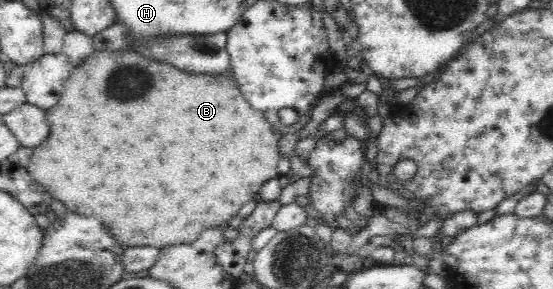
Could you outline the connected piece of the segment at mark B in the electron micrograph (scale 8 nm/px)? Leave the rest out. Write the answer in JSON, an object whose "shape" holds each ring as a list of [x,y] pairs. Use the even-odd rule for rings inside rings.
{"shape":[[[94,50],[82,65],[74,67],[70,79],[65,81],[62,101],[58,101],[50,111],[46,110],[46,121],[50,125],[48,139],[34,149],[30,155],[27,173],[39,186],[44,187],[52,199],[58,199],[64,203],[64,207],[72,213],[100,215],[100,223],[110,231],[110,235],[120,241],[126,247],[152,247],[163,248],[173,246],[174,243],[191,244],[205,229],[222,226],[238,216],[240,208],[248,201],[254,200],[258,189],[268,181],[277,178],[278,165],[278,141],[280,134],[272,131],[270,124],[262,113],[250,111],[250,104],[242,99],[242,92],[236,86],[234,77],[206,75],[188,75],[173,65],[164,62],[156,62],[140,55],[136,51],[98,51]],[[118,103],[128,113],[130,119],[118,119]]]}

